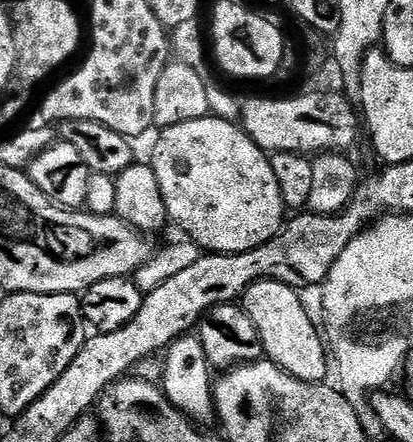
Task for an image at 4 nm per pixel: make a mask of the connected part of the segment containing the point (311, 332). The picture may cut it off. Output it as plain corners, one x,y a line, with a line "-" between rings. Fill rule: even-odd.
259,280
244,290
241,303
249,318
253,318
253,326
257,326
264,357
293,378
317,384
328,379
329,352
299,296
302,295
287,284
276,280

